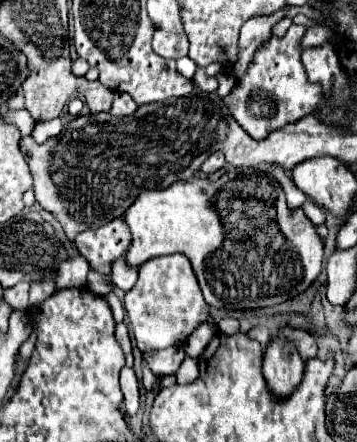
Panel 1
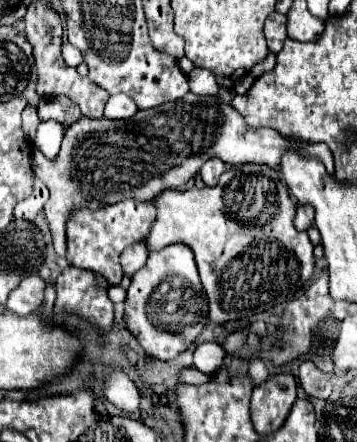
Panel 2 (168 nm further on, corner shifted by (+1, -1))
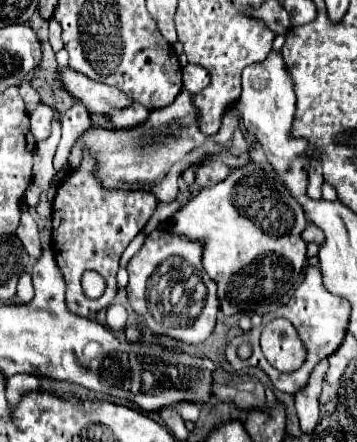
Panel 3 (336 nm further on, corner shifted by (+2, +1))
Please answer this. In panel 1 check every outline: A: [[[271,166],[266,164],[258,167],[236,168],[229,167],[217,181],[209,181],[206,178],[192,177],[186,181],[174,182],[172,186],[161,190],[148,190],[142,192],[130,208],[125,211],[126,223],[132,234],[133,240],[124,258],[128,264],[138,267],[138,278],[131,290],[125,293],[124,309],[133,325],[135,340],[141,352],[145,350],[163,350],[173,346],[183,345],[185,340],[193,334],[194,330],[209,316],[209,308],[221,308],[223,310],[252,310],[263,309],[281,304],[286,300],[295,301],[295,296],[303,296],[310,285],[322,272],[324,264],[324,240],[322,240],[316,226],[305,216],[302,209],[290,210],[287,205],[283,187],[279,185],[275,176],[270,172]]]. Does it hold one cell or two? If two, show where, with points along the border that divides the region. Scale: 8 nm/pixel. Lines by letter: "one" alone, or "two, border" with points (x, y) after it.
A: two, border (138, 267), (156, 255), (183, 253), (190, 262), (203, 299), (209, 307)

